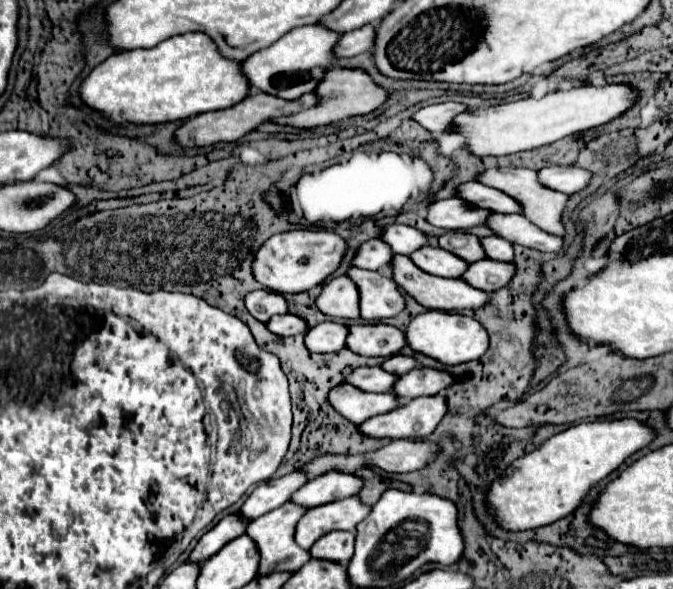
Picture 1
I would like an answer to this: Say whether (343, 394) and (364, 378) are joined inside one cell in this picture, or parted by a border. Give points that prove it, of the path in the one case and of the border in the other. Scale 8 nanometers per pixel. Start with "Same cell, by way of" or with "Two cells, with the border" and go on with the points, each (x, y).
Two cells, with the border (346, 382), (347, 384), (354, 386), (355, 388), (362, 389), (363, 392), (385, 393), (386, 391), (393, 391)

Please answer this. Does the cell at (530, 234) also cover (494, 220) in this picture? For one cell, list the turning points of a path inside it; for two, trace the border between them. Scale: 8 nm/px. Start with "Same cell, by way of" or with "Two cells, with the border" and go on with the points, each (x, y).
Same cell, by way of (512, 228)

